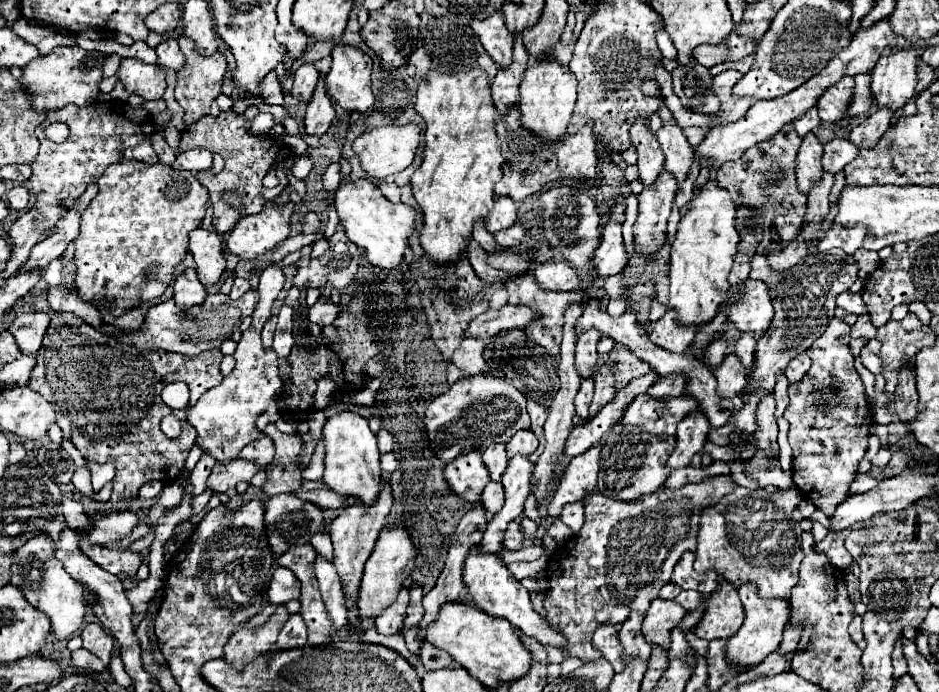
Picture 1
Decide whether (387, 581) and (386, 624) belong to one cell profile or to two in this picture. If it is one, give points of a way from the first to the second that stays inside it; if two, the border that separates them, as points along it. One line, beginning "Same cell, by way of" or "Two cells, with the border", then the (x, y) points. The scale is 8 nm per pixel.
Two cells, with the border (372, 622), (394, 603), (398, 598), (398, 593), (406, 587)

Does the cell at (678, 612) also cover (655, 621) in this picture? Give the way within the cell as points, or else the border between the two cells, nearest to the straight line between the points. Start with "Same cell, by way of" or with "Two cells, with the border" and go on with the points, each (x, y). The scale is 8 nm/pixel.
Same cell, by way of (666, 614)

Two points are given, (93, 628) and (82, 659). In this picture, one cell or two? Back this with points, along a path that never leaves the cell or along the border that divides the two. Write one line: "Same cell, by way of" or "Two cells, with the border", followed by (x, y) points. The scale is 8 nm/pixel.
Two cells, with the border (83, 648), (90, 651), (90, 653), (96, 655), (96, 657), (99, 657), (104, 662), (104, 665), (108, 667)

